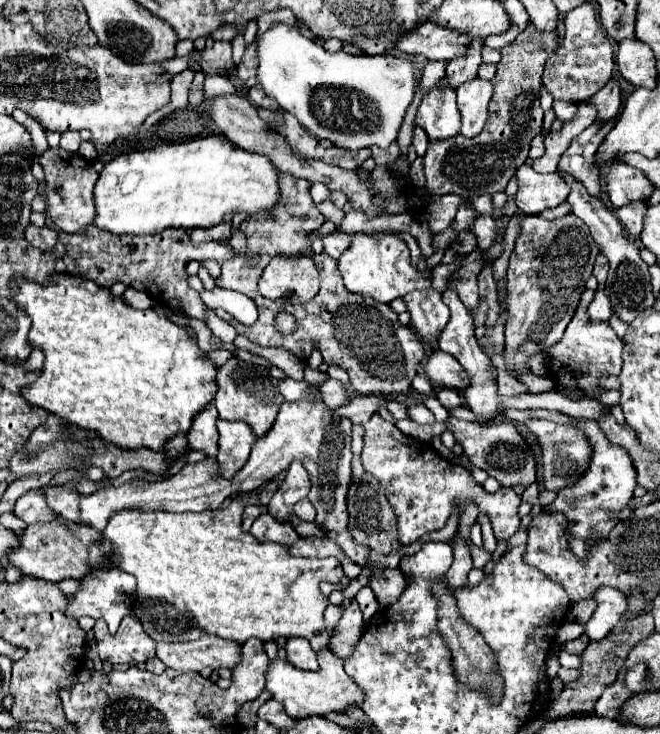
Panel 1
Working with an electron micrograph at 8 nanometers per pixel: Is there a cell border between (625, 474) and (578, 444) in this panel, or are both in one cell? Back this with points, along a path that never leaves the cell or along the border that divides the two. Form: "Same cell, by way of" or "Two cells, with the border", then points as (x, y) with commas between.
Two cells, with the border (558, 492), (563, 488), (576, 484), (588, 472), (590, 461), (592, 460), (592, 444), (588, 436), (581, 429), (575, 428), (575, 426)

